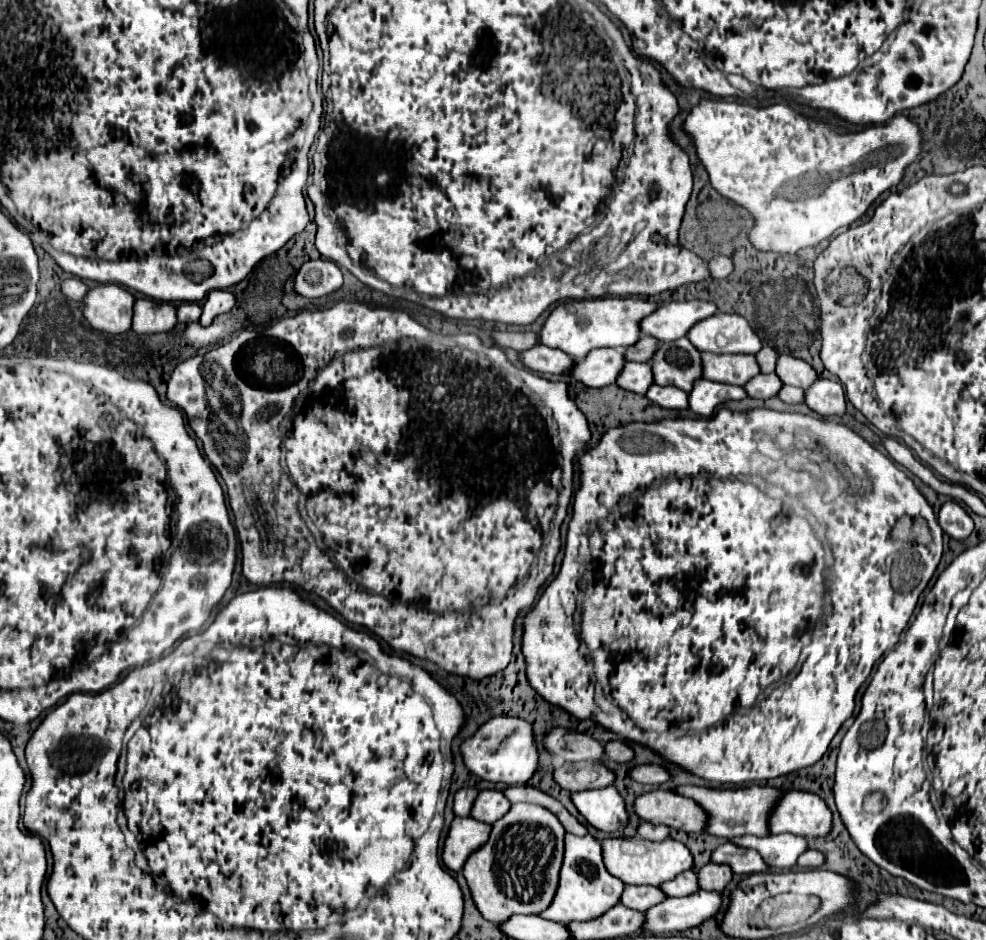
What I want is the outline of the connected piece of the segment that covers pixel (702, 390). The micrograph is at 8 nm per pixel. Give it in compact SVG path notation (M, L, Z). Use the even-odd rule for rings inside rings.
M698 378L694 382L692 392L688 394L688 404L696 414L712 416L716 406L722 406L728 400L742 400L742 398L746 398L746 392L740 386Z

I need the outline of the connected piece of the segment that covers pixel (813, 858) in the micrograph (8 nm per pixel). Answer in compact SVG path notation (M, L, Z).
M806 850L800 858L798 858L798 866L800 868L820 868L824 864L824 856L814 852L814 850Z

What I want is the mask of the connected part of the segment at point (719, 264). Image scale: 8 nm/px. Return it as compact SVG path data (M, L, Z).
M714 256L706 266L708 266L710 276L712 276L714 280L722 280L722 278L726 278L726 276L732 272L732 268L734 268L732 260L726 258L726 256Z

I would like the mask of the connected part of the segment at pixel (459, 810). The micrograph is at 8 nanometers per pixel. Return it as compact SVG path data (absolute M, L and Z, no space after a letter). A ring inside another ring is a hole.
M460 788L454 796L454 814L456 816L470 816L476 796L478 796L476 788Z

